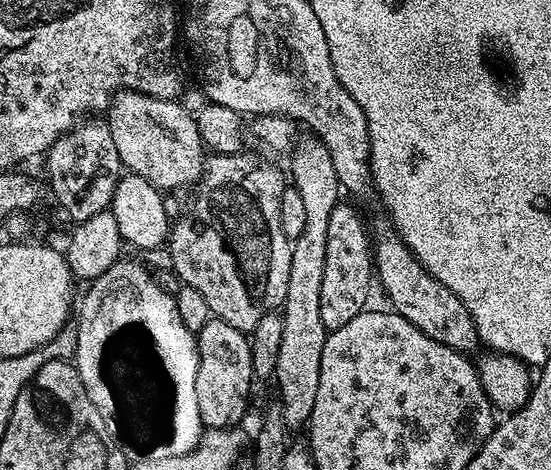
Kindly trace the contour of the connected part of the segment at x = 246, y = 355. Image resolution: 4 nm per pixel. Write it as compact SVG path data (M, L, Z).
M220 317L208 319L201 329L196 333L196 346L200 362L198 363L198 411L204 424L205 430L209 429L231 429L239 426L244 412L248 409L248 396L252 393L252 343L249 334L244 333L238 327L232 327L230 323Z

